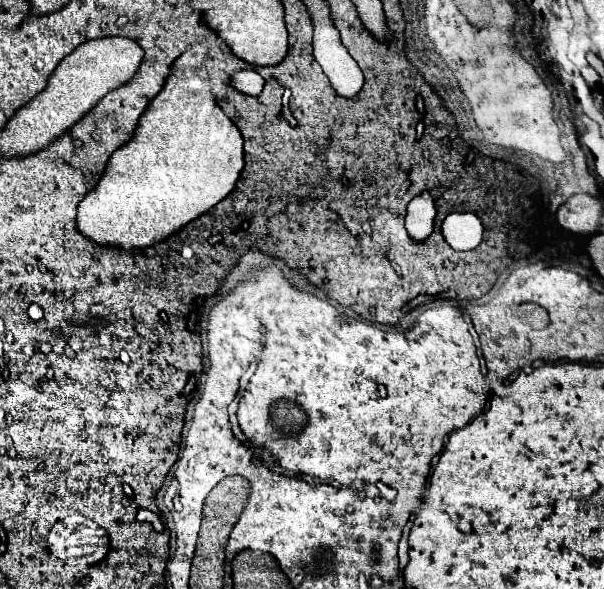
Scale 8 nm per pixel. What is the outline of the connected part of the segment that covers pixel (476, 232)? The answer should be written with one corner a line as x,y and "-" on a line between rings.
448,214
442,220
442,236
454,250
474,250
482,242
484,226
476,214

